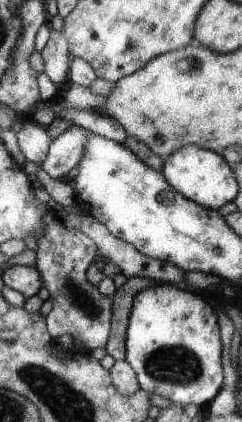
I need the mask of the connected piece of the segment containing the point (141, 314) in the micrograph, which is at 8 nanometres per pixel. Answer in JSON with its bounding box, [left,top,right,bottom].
[125,284,226,406]

